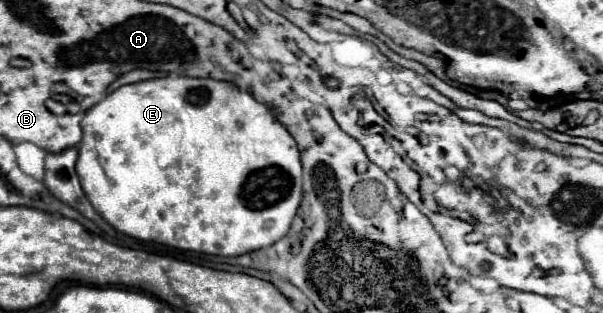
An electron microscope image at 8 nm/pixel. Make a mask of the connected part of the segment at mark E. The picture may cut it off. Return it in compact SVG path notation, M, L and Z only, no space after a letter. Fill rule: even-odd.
M155 78L145 80L137 84L127 84L117 88L115 92L107 94L99 104L89 108L83 118L83 140L79 144L79 158L77 158L77 174L83 186L85 196L89 198L91 206L121 234L127 234L137 240L145 242L157 242L179 250L193 250L203 254L217 254L217 256L241 256L251 250L267 248L281 240L301 202L301 162L299 162L299 150L293 140L293 136L271 116L269 108L265 104L259 104L251 94L239 92L239 88L231 88L227 82L207 80L207 78Z

